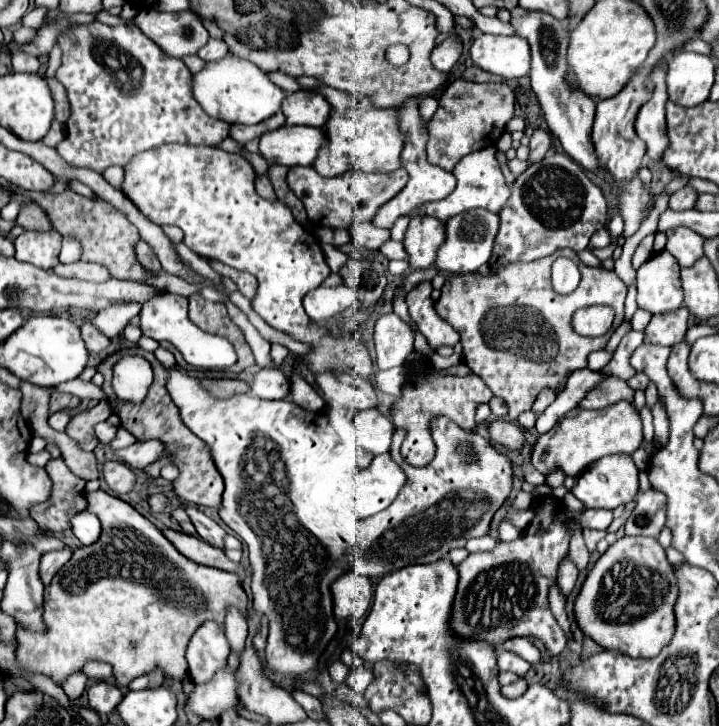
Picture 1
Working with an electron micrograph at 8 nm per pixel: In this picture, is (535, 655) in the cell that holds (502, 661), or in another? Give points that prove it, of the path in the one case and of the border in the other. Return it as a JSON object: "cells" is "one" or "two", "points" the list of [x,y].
{"cells":"two","points":[[501,648],[518,654],[532,665]]}

